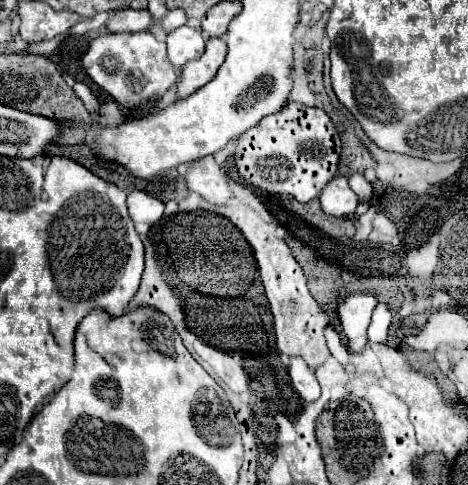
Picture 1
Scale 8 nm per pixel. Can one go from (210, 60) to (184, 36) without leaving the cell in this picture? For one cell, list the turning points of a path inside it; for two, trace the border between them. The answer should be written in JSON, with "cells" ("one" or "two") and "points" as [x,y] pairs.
{"cells":"two","points":[[179,71],[180,68],[183,67],[183,65],[185,65],[185,63],[198,59],[201,55],[203,55],[203,53],[205,52],[206,41]]}

